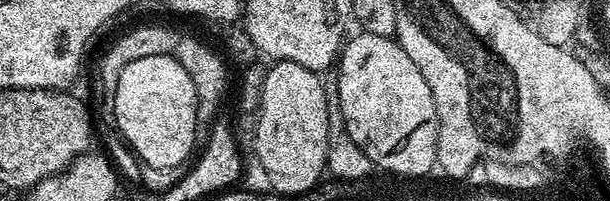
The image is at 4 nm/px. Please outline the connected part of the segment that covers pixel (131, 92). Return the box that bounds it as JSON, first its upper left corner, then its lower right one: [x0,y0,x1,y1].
[112,55,198,169]

